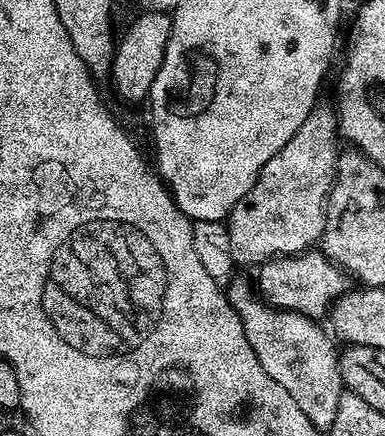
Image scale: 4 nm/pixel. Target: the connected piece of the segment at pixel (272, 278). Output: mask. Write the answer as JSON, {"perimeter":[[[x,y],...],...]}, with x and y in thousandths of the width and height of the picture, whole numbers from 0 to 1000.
{"perimeter":[[[836,573],[784,576],[777,585],[727,585],[670,615],[668,667],[691,695],[735,713],[769,713],[821,736],[857,716],[860,697],[906,665],[901,624],[839,583]]]}

